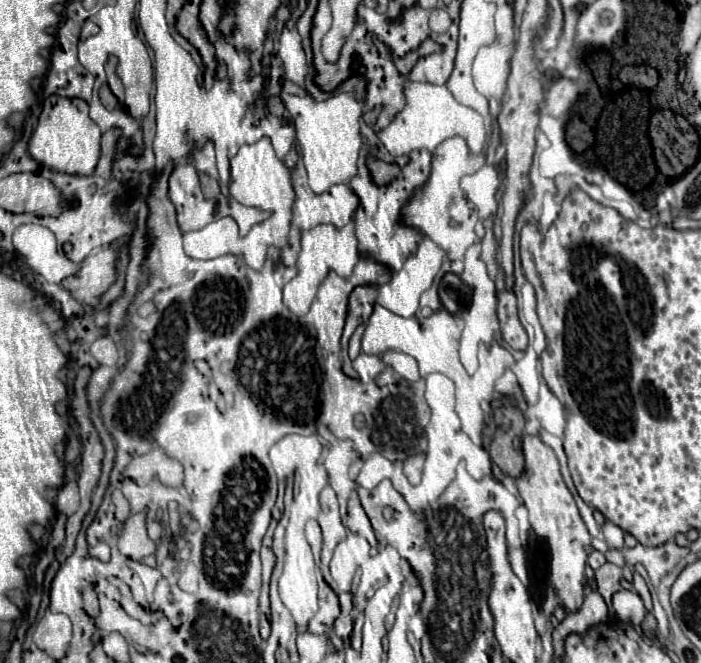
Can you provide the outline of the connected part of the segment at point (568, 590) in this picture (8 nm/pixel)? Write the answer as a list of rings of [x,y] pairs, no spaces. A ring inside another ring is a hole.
[[[525,435],[523,437],[523,455],[525,455],[525,471],[517,477],[517,489],[519,495],[529,511],[529,521],[533,527],[533,533],[545,541],[549,547],[549,577],[551,587],[555,595],[561,601],[561,607],[567,613],[579,611],[585,599],[585,565],[587,565],[587,543],[591,543],[591,535],[585,529],[585,523],[581,521],[579,509],[575,505],[575,499],[567,485],[563,483],[563,477],[559,473],[559,461],[555,453],[539,439]]]

